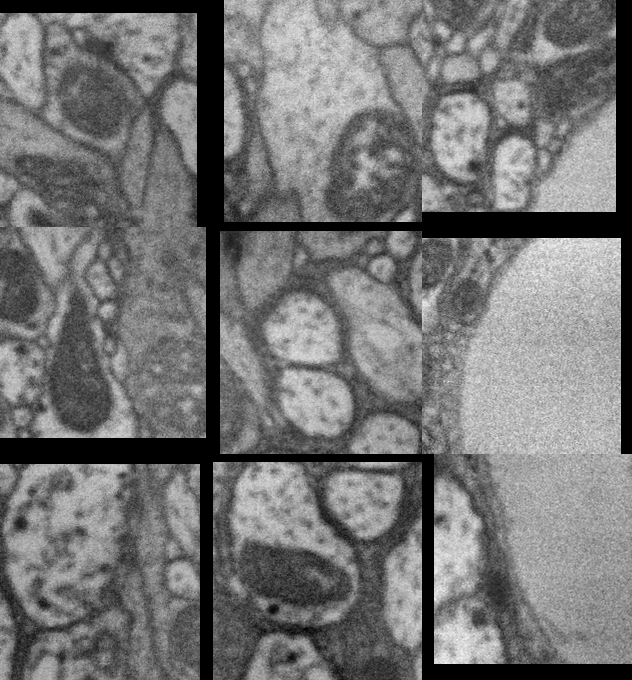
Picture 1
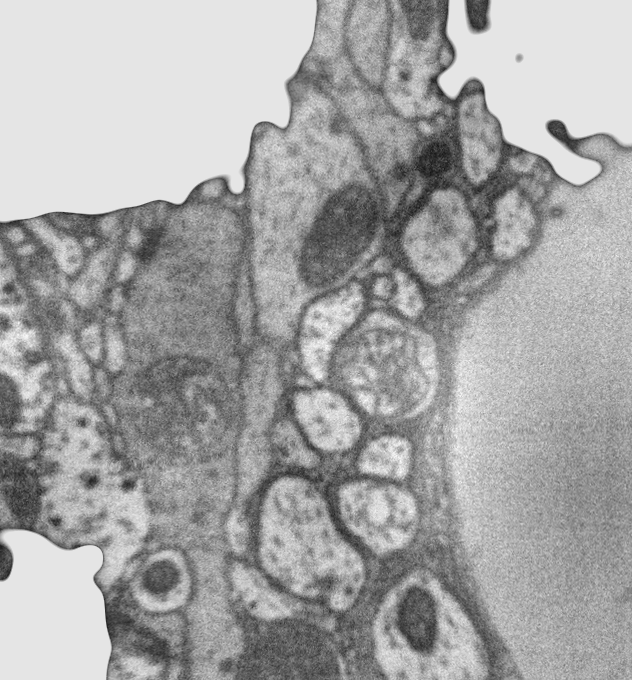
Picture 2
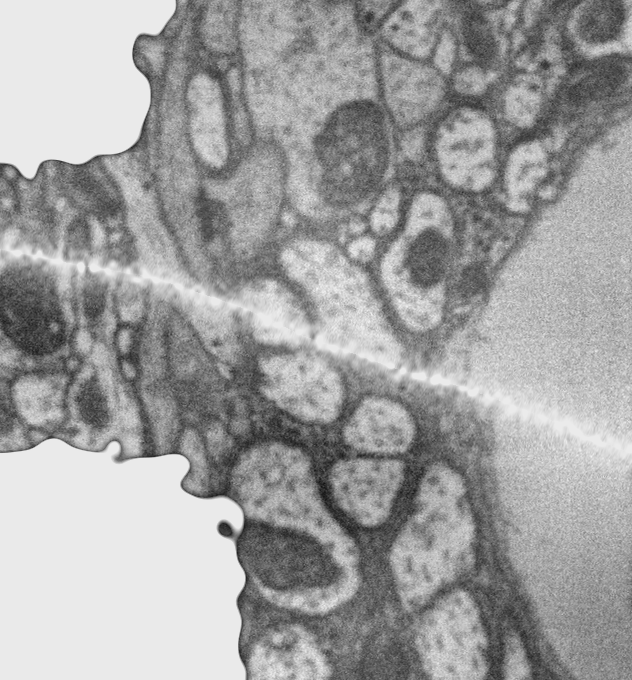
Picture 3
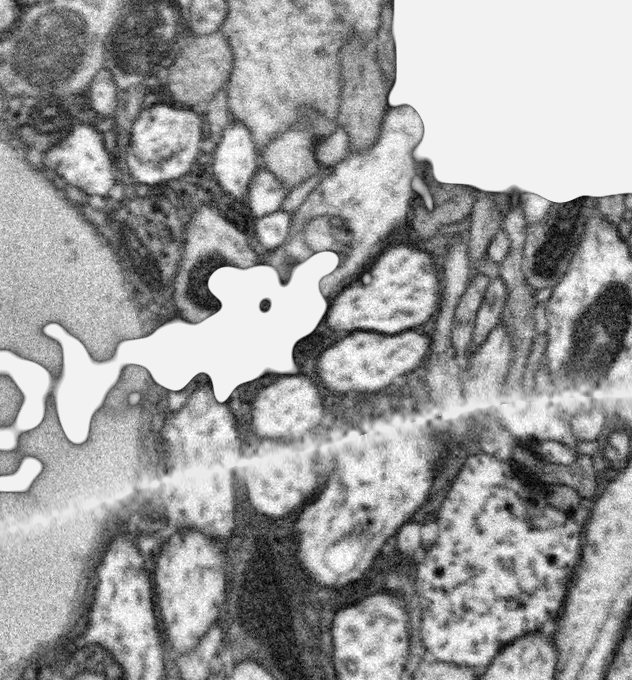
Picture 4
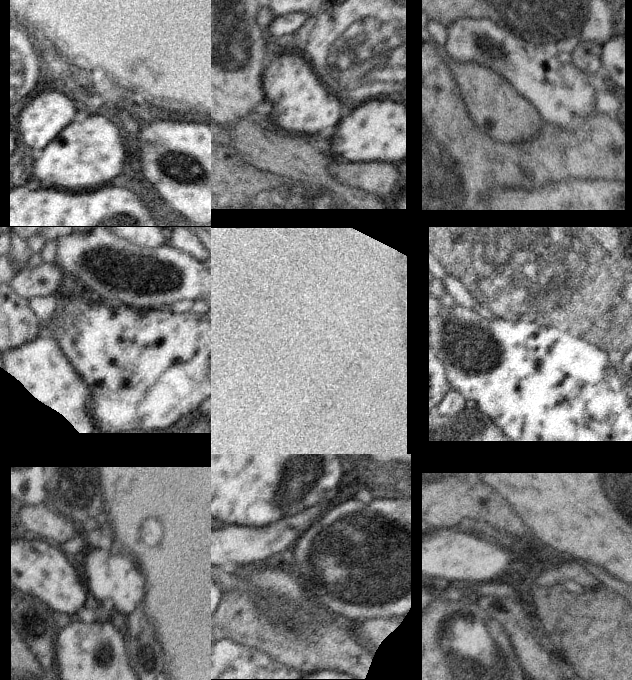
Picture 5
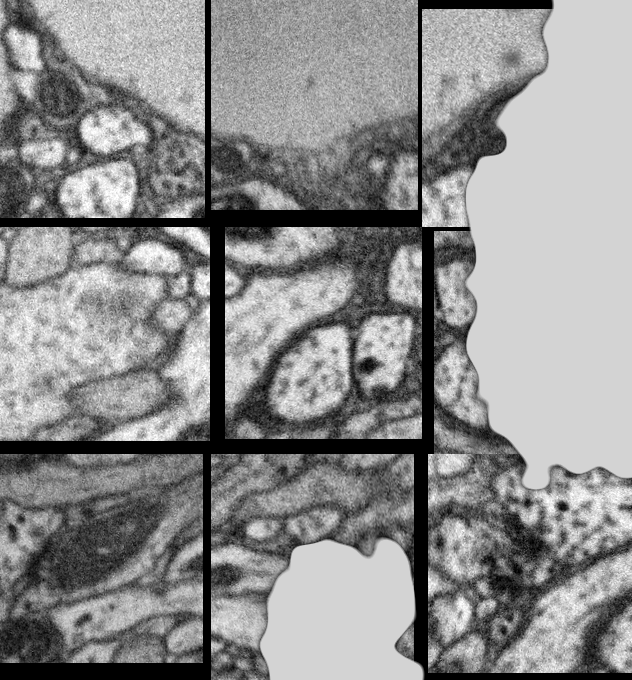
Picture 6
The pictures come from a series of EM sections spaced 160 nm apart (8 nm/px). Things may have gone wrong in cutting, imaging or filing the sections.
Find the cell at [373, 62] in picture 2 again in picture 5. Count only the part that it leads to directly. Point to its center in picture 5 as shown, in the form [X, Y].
[494, 106]

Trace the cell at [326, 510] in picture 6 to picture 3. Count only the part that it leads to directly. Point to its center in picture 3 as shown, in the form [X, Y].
[131, 304]

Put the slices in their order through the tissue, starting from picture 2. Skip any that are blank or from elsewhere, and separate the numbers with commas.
2, 5, 1, 3, 6, 4

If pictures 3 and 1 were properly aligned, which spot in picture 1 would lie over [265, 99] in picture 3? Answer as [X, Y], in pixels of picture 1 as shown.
[287, 97]

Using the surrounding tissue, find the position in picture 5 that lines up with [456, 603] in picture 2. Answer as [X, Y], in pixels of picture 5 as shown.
[207, 135]

